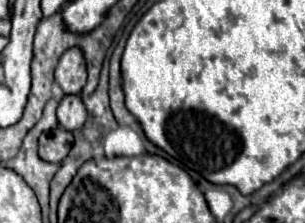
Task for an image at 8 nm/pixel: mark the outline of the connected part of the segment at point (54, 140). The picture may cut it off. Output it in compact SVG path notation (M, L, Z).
M53 128L39 136L39 158L51 164L59 164L73 146L73 134L63 128Z

